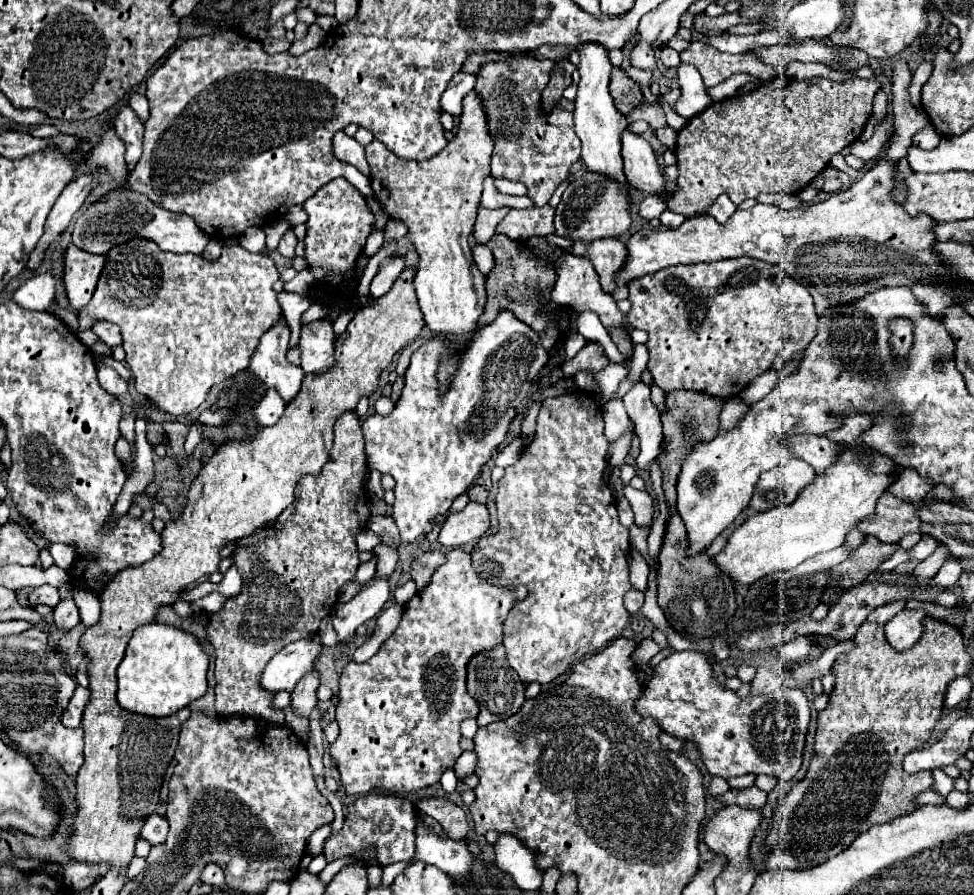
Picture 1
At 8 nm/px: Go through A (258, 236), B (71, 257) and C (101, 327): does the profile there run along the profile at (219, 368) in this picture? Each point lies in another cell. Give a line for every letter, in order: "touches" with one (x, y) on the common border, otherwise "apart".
A: touches (248, 249)
B: touches (96, 283)
C: touches (111, 322)

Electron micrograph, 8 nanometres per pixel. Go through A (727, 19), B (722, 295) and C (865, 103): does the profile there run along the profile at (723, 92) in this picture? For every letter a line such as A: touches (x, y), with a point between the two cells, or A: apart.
A: apart
B: apart
C: touches (726, 98)

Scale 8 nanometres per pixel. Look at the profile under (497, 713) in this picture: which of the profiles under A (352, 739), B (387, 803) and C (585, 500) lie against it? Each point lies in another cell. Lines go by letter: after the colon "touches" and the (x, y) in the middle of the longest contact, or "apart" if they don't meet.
A: touches (466, 676)
B: apart
C: touches (511, 666)

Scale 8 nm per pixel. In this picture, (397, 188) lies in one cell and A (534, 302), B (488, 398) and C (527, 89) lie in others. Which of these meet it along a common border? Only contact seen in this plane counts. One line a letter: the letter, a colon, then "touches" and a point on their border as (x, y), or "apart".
A: touches (485, 301)
B: touches (453, 343)
C: touches (487, 128)

